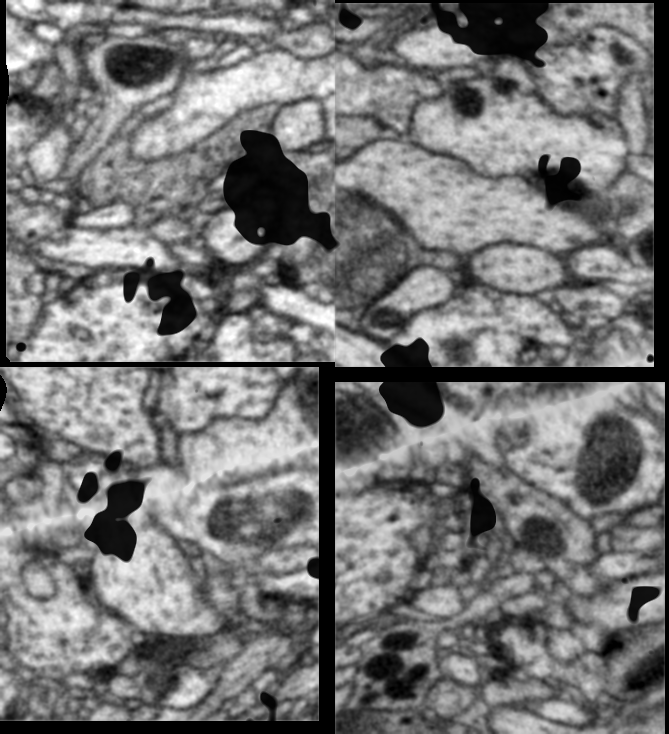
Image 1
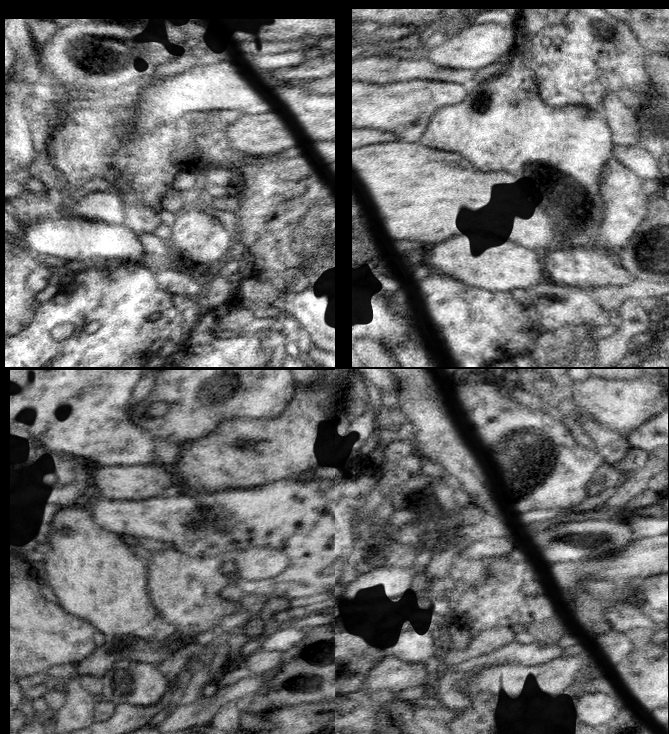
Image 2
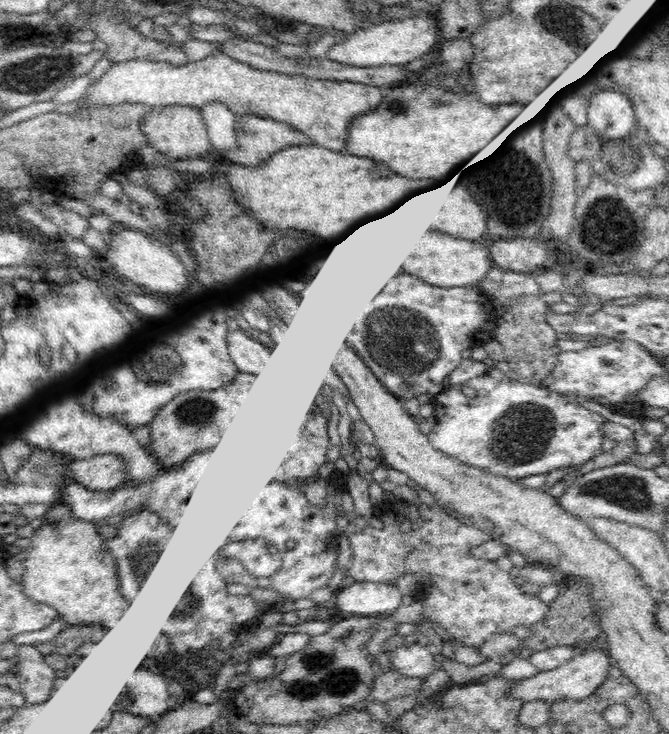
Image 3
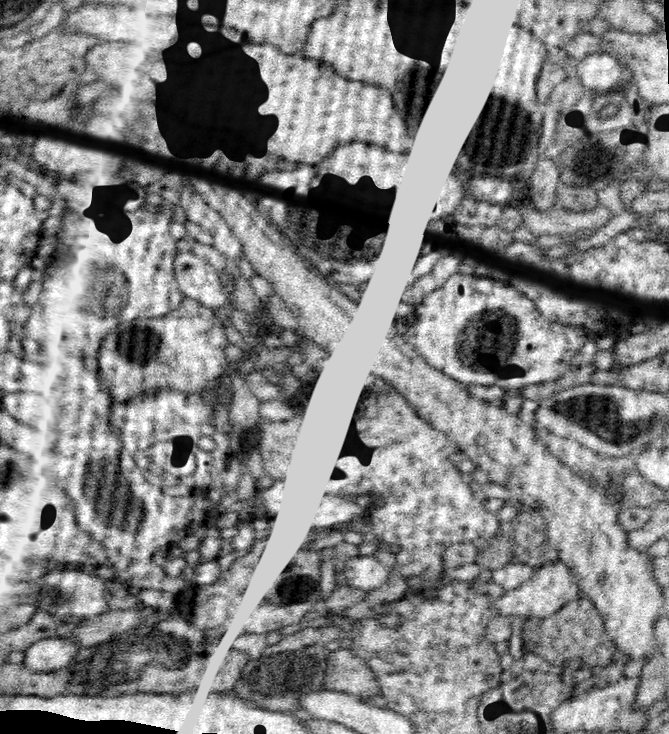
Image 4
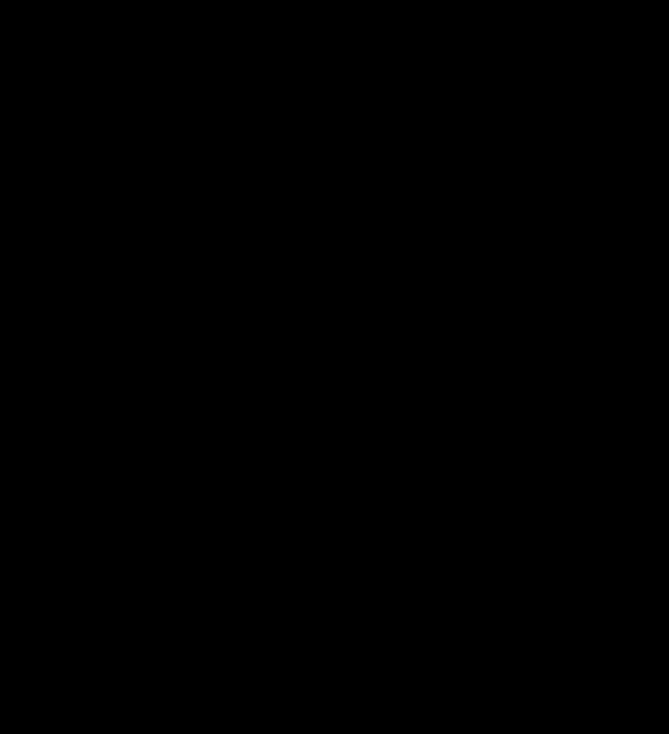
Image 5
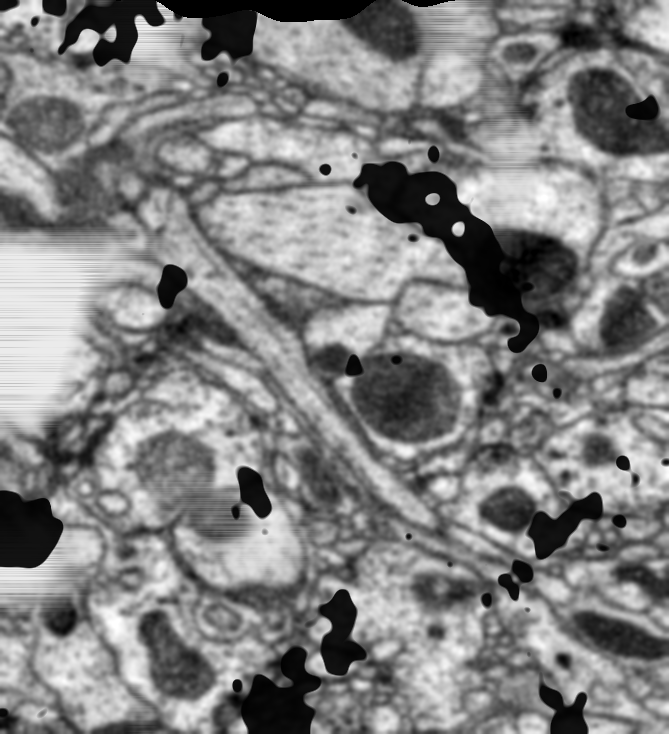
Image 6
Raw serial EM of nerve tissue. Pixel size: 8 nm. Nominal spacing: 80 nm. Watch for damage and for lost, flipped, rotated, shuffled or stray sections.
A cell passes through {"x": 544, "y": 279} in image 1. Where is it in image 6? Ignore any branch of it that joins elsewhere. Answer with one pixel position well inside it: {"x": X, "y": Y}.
{"x": 438, "y": 313}

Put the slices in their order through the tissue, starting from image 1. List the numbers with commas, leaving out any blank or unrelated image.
1, 2, 3, 4, 6

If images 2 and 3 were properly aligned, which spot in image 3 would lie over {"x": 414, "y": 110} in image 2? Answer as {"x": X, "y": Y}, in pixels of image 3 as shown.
{"x": 323, "y": 110}

